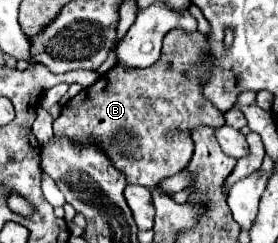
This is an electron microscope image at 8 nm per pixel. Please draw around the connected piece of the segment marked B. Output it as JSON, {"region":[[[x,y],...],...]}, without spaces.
{"region":[[[171,30],[163,38],[161,58],[147,68],[127,68],[123,64],[113,66],[107,74],[103,74],[95,84],[89,88],[83,88],[77,96],[73,96],[61,110],[61,116],[53,122],[53,130],[59,136],[75,138],[75,142],[87,142],[95,140],[99,146],[109,146],[107,152],[111,162],[115,162],[117,170],[123,170],[127,174],[129,184],[139,186],[155,186],[163,178],[169,178],[181,170],[185,170],[187,162],[193,154],[193,140],[191,130],[207,124],[207,126],[223,126],[225,118],[223,112],[211,104],[203,92],[201,82],[211,72],[211,64],[207,62],[209,54],[209,42],[203,34],[183,34],[183,30]]]}

